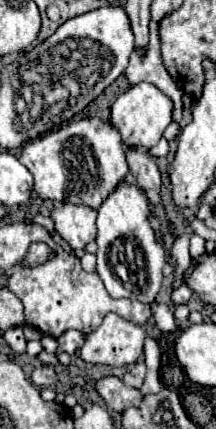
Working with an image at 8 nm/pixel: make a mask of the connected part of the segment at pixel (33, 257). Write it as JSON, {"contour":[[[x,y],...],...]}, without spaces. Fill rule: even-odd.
{"contour":[[[31,243],[29,251],[27,251],[27,259],[23,259],[23,267],[29,267],[29,265],[35,267],[35,263],[43,263],[43,261],[51,259],[51,255],[55,255],[55,253],[45,243]]]}

